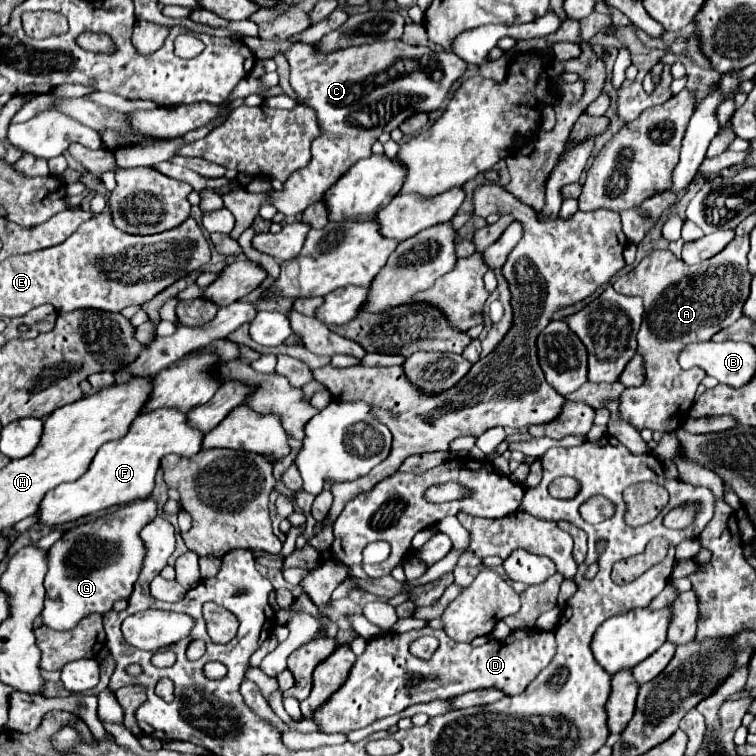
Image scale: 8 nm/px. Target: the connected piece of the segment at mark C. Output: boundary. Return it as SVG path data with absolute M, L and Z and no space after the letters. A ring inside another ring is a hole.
M386 40L386 42L374 42L374 44L366 44L366 46L350 46L350 48L342 48L342 50L334 50L334 52L318 52L314 46L310 46L310 44L304 44L304 42L296 42L288 52L286 52L286 58L288 58L288 62L290 62L290 84L292 84L292 88L294 88L294 92L296 92L296 96L298 96L298 102L300 104L306 104L306 106L310 106L314 112L316 112L316 116L318 116L318 126L322 128L322 134L318 136L318 138L314 138L314 142L312 142L312 160L310 160L310 164L304 168L304 170L296 170L296 174L290 174L290 178L288 178L288 182L284 182L284 186L282 186L282 190L272 190L272 192L266 192L266 194L252 194L252 192L248 192L244 186L238 186L238 188L232 188L232 190L228 190L226 194L222 194L222 200L224 200L224 206L234 214L234 218L236 218L236 228L230 232L234 238L238 238L242 234L242 230L244 228L248 228L250 224L252 224L252 220L258 216L258 210L260 210L260 206L264 206L264 204L272 204L272 206L276 206L278 208L278 212L282 212L282 214L286 214L286 216L296 216L296 214L302 214L304 210L306 210L306 206L310 206L310 204L316 204L320 198L322 198L322 194L352 166L352 164L356 164L360 158L368 158L368 156L372 156L372 144L384 134L384 132L392 132L394 128L398 128L406 118L410 118L412 114L418 114L418 112L434 112L434 110L438 110L440 108L440 104L444 102L444 98L448 96L448 92L450 92L450 88L452 88L452 84L466 72L466 62L464 60L460 60L456 54L452 54L452 52L434 52L432 48L428 48L428 46L412 46L412 44L406 44L404 40ZM404 60L414 60L414 62L420 62L420 66L416 66L412 72L402 72L404 68L400 66ZM392 66L400 66L400 68L396 68L396 72L398 74L390 74L388 76L388 70L392 72ZM378 76L384 76L384 82L382 84L372 84L370 86L370 82L376 82L376 78ZM354 112L366 112L366 114L372 114L372 120L374 120L374 124L372 126L360 126L360 124L356 124L354 120L352 120L352 114Z

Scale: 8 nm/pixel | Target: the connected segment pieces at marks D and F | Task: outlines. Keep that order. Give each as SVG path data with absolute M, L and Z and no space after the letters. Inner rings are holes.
M428 626L422 630L410 630L404 634L386 632L386 634L376 636L366 642L366 650L352 664L352 670L350 670L346 682L328 698L328 702L318 706L318 710L312 714L312 720L318 724L320 732L348 734L350 730L364 728L380 718L398 714L418 702L432 702L436 698L454 698L454 696L460 696L464 692L478 690L478 688L496 686L496 688L504 690L508 696L514 696L514 694L520 694L526 690L526 686L538 676L538 672L550 664L554 654L556 654L554 634L546 632L546 630L540 630L540 632L538 630L516 630L506 640L490 640L478 648L472 648L470 644L454 642L444 634L444 630L432 630ZM420 636L434 636L440 640L440 646L430 660L422 660L422 658L416 658L410 654L410 644Z
M160 408L142 414L136 418L136 422L132 422L126 438L100 446L84 476L80 476L72 484L60 484L46 494L36 512L38 524L54 528L108 510L112 506L126 506L136 500L146 500L154 490L154 476L160 458L166 454L194 456L196 452L200 452L200 444L202 434L186 424L186 414L172 408Z

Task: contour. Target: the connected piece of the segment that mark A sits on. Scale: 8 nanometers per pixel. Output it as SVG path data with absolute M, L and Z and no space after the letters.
M736 236L720 254L714 258L708 258L702 264L688 266L682 260L678 260L670 250L654 250L650 252L636 268L630 272L618 276L614 280L614 290L620 294L630 294L630 296L640 296L644 300L644 316L642 316L642 328L638 332L638 346L644 352L646 358L646 380L638 388L626 388L620 396L620 406L618 414L620 420L632 424L638 432L644 428L650 428L652 432L674 432L676 428L682 426L682 422L688 418L688 410L694 404L696 388L706 376L704 370L700 368L690 368L684 370L678 366L676 354L688 346L688 342L706 342L710 340L720 328L732 326L740 316L742 316L742 306L750 294L750 274L746 270L748 260L748 236Z

